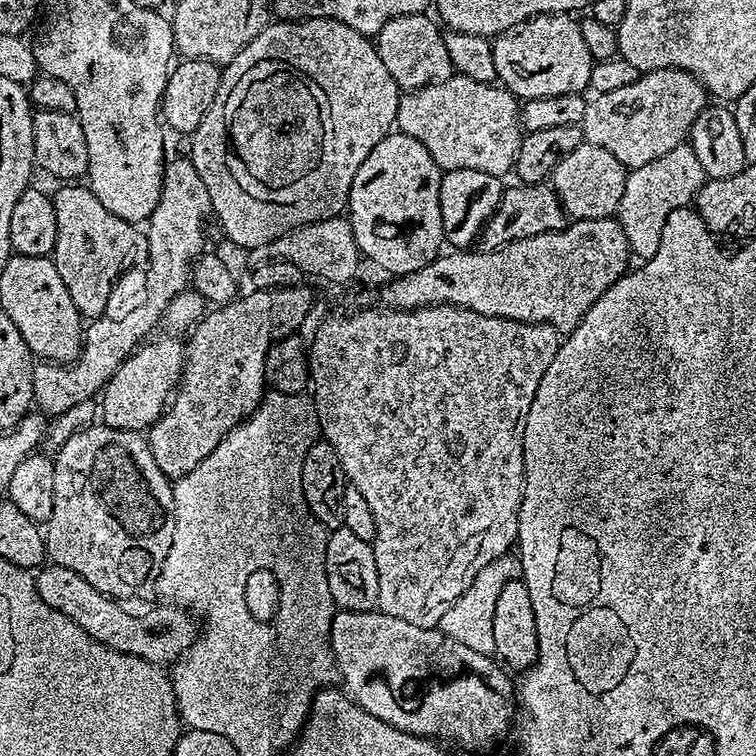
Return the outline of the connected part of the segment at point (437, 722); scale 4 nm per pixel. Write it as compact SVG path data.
M340 610L332 617L330 646L336 660L338 680L344 683L343 691L359 708L403 732L427 736L445 745L457 744L468 752L480 752L483 748L494 747L496 739L507 734L512 715L515 712L517 715L518 692L514 680L512 684L513 677L492 656L478 654L478 650L454 642L454 638L441 632L439 627L414 626L379 610Z

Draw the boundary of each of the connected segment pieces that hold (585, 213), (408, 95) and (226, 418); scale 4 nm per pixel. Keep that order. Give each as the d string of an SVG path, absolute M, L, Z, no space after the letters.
M580 144L578 150L570 150L552 172L550 186L558 194L560 205L572 220L597 220L615 217L622 202L622 190L626 190L629 169L614 154L602 150L602 146Z
M455 74L449 80L405 91L398 102L396 128L418 138L444 172L482 170L482 174L501 178L515 169L522 139L517 97L495 83L474 82L474 78Z
M304 287L252 290L249 296L241 295L228 304L205 311L204 317L191 329L189 340L184 344L184 366L172 398L164 413L146 432L150 454L154 454L158 470L162 470L169 480L175 482L190 474L190 470L194 470L194 466L198 466L198 462L202 462L202 458L206 458L206 454L210 454L210 450L214 450L214 446L218 446L234 426L248 419L259 406L266 391L264 363L270 346L282 338L297 335L303 318L314 305L311 290Z

